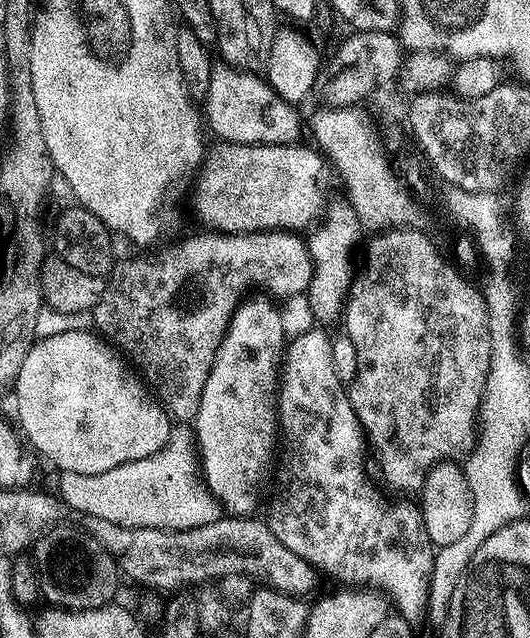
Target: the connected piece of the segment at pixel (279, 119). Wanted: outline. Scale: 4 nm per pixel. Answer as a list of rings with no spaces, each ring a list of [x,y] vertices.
[[[220,61],[210,73],[210,89],[202,100],[202,115],[209,132],[226,143],[296,143],[300,135],[300,115],[295,106],[282,101],[267,78],[249,71],[239,71]]]

